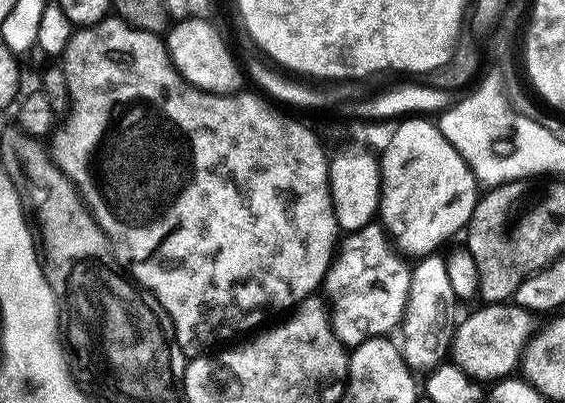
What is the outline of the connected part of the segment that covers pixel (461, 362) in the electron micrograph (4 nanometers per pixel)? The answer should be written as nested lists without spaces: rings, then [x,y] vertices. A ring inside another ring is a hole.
[[[490,302],[475,310],[457,329],[452,364],[478,383],[504,380],[516,370],[526,342],[535,331],[534,316],[515,303]]]

